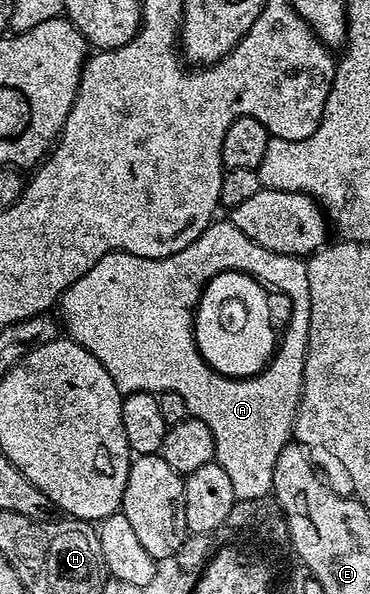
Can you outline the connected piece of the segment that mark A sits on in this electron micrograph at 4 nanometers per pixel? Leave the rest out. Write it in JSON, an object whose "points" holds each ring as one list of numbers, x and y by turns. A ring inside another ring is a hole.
{"points":[[217,219,208,225,200,237,194,242,190,242,190,246,186,246,186,250,178,250,178,254,170,254,166,258,138,258,134,254,126,254,125,252,111,252,102,257,98,262,94,262,94,266,90,266,90,270,86,270,86,274,82,274,82,278,78,278,78,282,74,282,70,288,64,291,63,296,58,301,59,315,62,317,62,328,65,333,73,340,75,344,80,344,86,350,90,350,90,354,94,354,94,358,98,358,98,362,102,362,102,366,106,366,106,374,110,374,110,378,114,378,114,386,118,386,118,390,122,394,130,392,150,392,159,394,161,392,173,392,174,394,182,394,182,402,186,402,189,417,206,422,206,426,210,428,210,434,214,434,214,450,216,451,215,463,222,466,222,470,226,470,226,474,230,474,230,483,234,485,234,494,237,500,260,500,262,497,269,495,272,491,272,479,274,478,274,462,278,462,278,454,282,454,282,450,290,443,294,436,294,425,296,422,296,410,300,406,300,391,304,385,304,359,306,358,306,350,308,349,308,327,310,326,310,282,308,281,308,265,299,256,287,256,286,254,274,254,270,250,266,250,262,246,258,246,258,242,250,242,250,238,246,238,246,234,242,234,242,230,238,230,238,226,234,226,231,219],[224,268,244,268,244,270,260,270,260,274,264,276,276,276,276,282,280,282,282,276,282,284,284,288,290,290,294,302,296,302,296,318,288,320,288,336,284,338,282,346,276,348,284,348,282,356,276,360,276,364,258,380,252,382,242,382,234,380,232,376,224,376,218,370,212,368,212,364,202,356,202,348,198,342,198,320,188,318,190,308,196,300,196,294,200,290,200,286,216,272,224,270]]}

